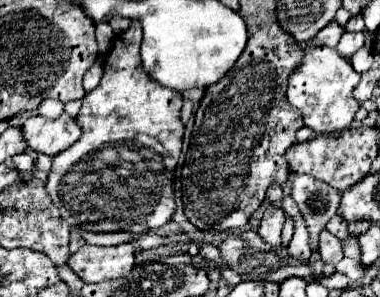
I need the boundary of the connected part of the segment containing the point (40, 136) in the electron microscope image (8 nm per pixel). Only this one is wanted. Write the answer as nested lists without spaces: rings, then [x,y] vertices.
[[[63,113],[59,119],[45,119],[41,115],[29,117],[21,131],[31,151],[51,157],[65,151],[81,137],[81,127],[67,113]]]

